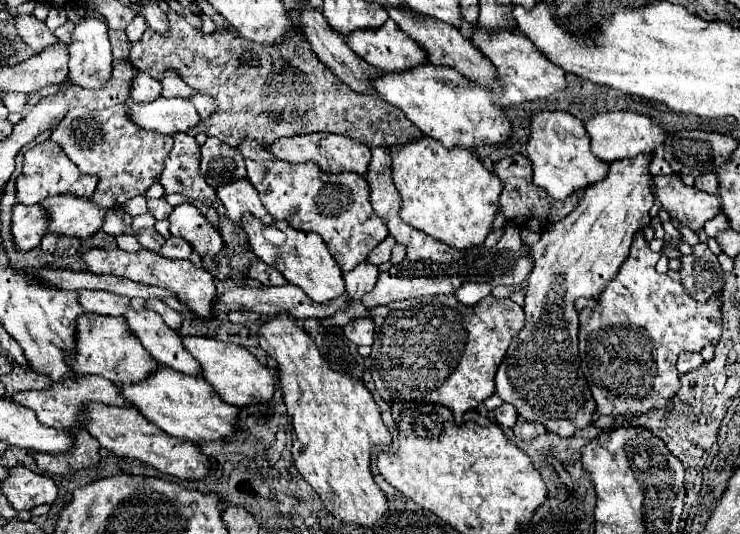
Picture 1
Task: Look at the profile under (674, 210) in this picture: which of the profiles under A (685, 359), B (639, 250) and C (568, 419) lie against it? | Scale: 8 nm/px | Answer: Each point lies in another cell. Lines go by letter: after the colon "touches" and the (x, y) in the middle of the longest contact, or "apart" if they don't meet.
A: apart
B: apart
C: touches (653, 187)

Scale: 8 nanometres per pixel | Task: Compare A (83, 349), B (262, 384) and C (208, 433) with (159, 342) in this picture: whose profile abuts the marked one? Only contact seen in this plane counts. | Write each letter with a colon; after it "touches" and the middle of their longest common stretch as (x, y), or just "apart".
A: touches (138, 341)
B: touches (192, 356)
C: touches (178, 370)

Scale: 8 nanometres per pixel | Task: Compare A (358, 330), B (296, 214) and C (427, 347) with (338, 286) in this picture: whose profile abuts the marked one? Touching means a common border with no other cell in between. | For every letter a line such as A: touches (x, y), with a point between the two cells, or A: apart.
A: apart
B: touches (317, 235)
C: apart

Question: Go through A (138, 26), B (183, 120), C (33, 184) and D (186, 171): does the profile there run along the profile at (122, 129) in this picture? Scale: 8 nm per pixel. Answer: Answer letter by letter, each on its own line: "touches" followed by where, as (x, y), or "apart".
A: apart
B: touches (143, 128)
C: touches (76, 164)
D: touches (165, 158)

